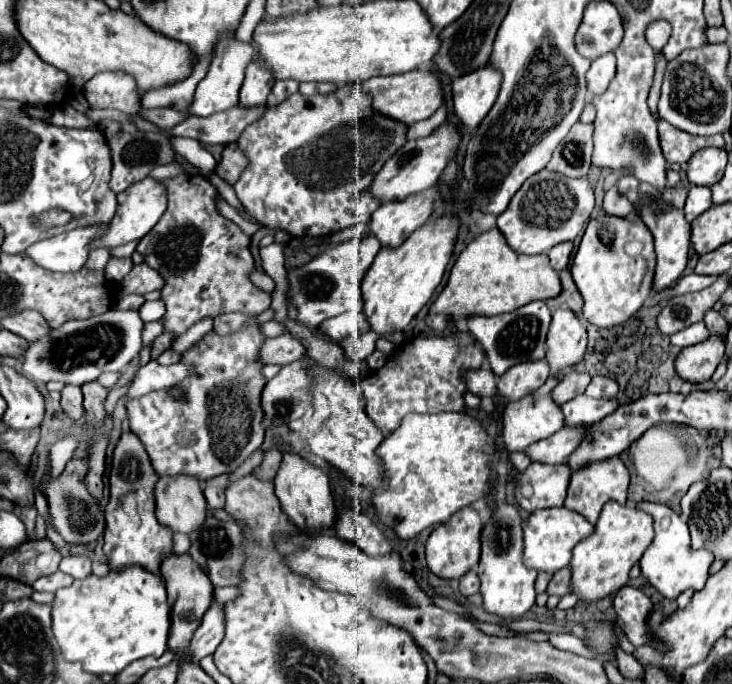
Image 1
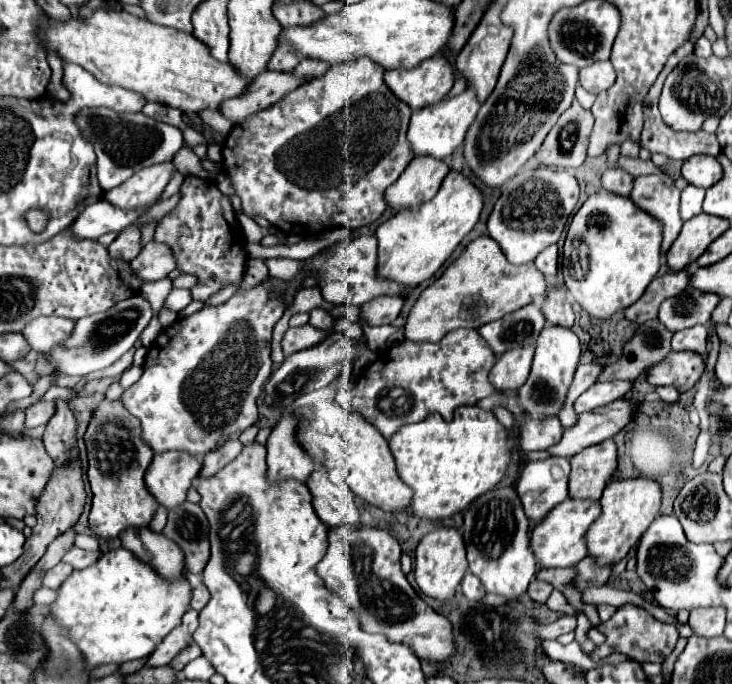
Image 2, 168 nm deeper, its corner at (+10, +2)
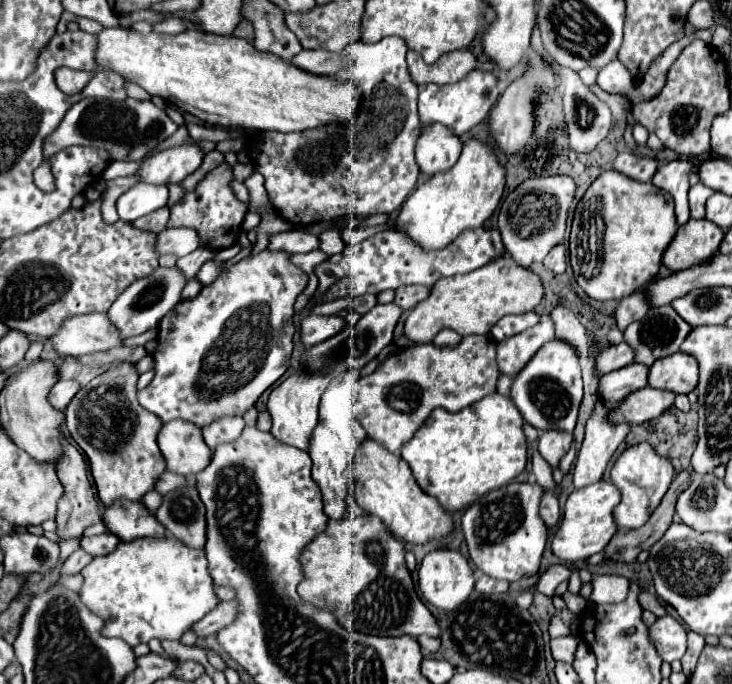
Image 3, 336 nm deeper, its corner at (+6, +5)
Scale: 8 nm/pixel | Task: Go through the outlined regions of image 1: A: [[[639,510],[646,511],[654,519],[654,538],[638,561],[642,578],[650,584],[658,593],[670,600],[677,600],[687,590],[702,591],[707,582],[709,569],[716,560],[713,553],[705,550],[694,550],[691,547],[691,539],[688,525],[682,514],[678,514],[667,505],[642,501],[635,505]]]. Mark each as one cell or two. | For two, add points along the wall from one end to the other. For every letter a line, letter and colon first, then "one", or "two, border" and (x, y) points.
A: one

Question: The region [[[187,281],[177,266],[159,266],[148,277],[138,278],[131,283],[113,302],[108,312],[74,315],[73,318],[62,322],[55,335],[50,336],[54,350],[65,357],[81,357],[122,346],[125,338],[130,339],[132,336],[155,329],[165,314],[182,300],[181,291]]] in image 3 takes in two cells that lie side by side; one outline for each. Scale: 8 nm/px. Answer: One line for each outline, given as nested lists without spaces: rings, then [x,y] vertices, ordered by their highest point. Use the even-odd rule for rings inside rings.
[[[174,265],[170,268],[159,266],[148,277],[138,278],[131,283],[117,297],[109,311],[106,312],[109,315],[110,322],[118,328],[121,337],[124,339],[130,339],[132,336],[155,329],[165,314],[168,314],[182,300],[181,291],[185,288],[187,281],[177,266]]]
[[[106,312],[74,315],[73,318],[62,322],[54,336],[50,336],[54,350],[65,357],[81,357],[94,352],[103,352],[116,346],[124,345],[124,338],[121,337],[118,328],[110,322]]]

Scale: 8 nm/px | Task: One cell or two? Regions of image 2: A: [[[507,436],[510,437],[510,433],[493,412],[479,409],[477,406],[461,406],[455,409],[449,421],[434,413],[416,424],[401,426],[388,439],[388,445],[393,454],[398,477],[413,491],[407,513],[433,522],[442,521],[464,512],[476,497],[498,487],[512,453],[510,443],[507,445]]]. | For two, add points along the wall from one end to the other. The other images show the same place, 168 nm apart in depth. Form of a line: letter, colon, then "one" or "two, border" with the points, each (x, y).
A: one

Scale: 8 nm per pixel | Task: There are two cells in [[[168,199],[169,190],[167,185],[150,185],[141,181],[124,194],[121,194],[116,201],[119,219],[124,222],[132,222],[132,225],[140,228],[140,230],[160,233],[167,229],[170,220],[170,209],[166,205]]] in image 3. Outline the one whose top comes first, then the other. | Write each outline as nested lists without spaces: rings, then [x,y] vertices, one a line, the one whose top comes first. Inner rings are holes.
[[[141,181],[121,194],[116,201],[119,219],[133,223],[137,218],[152,214],[166,206],[168,199],[167,185],[150,185]]]
[[[163,206],[152,214],[148,214],[147,216],[142,216],[142,218],[137,218],[132,223],[136,228],[140,228],[140,230],[148,230],[153,231],[155,233],[160,233],[163,230],[167,229],[168,223],[170,220],[170,209],[168,206]]]

